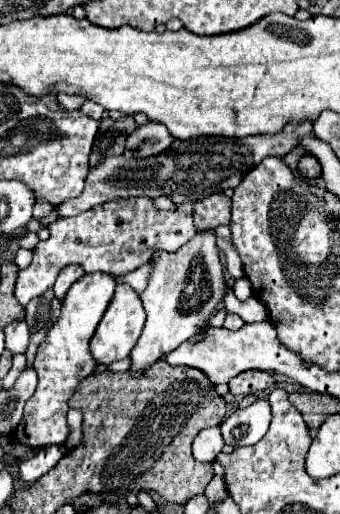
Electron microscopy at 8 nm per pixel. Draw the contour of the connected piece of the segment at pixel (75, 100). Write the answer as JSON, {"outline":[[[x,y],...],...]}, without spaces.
{"outline":[[[58,95],[58,101],[60,101],[60,105],[64,107],[64,109],[68,109],[68,111],[76,111],[78,107],[82,107],[84,103],[86,103],[86,95]]]}

